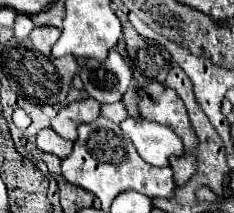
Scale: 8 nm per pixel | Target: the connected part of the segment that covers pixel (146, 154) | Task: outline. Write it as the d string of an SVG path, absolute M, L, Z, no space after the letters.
M129 117L121 123L121 129L131 137L141 159L149 165L165 167L169 165L169 157L183 155L183 141L171 127L141 117Z

